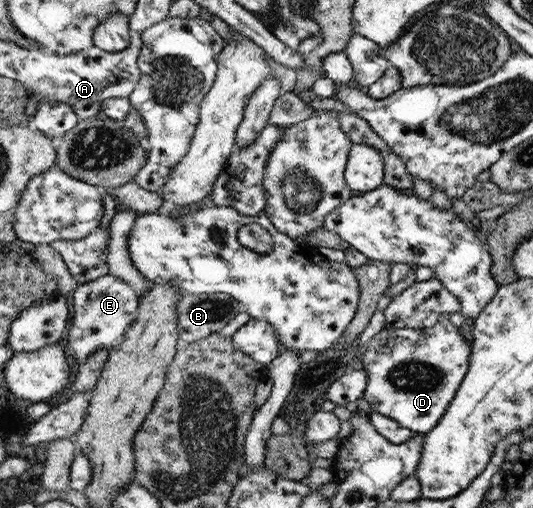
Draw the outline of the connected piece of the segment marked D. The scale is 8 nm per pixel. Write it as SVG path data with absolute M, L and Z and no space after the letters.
M444 313L438 322L425 329L393 329L384 327L365 346L361 357L367 374L367 383L362 398L371 405L374 412L400 422L413 432L428 432L435 428L447 411L468 370L469 356L472 353L471 338L466 339L453 321L453 316Z

